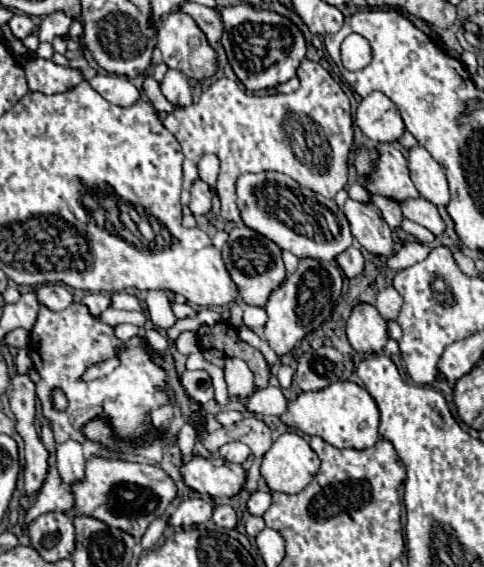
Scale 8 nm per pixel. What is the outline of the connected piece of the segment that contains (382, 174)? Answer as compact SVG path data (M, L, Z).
M388 143L378 145L378 151L382 151L382 163L378 163L378 171L374 171L370 181L360 179L360 185L364 185L372 193L378 193L396 201L418 197L418 191L410 181L406 157L402 155L402 151Z

